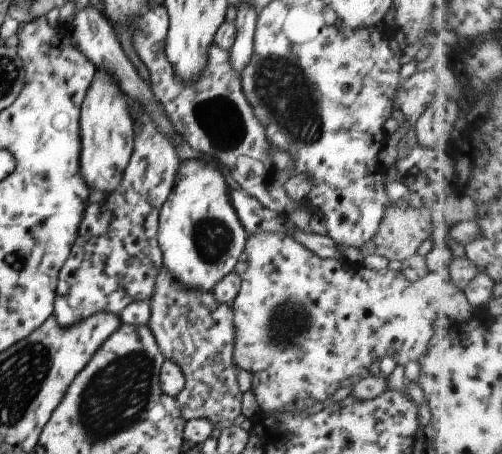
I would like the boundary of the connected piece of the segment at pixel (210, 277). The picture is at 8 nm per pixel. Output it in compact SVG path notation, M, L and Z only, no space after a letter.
M211 156L208 157L212 161L197 159L181 162L177 170L179 178L175 180L175 186L169 198L163 203L158 218L158 243L162 250L163 266L176 281L188 289L204 291L213 290L219 280L234 270L249 237L231 202L225 176L217 164L219 162Z

